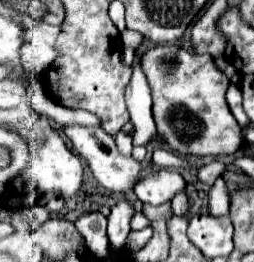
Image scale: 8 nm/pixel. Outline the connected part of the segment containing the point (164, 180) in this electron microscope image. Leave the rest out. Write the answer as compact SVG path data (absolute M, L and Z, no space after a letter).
M160 170L156 174L146 174L142 180L136 182L134 192L138 198L148 198L148 204L160 206L170 202L178 192L186 190L186 180L180 172Z

